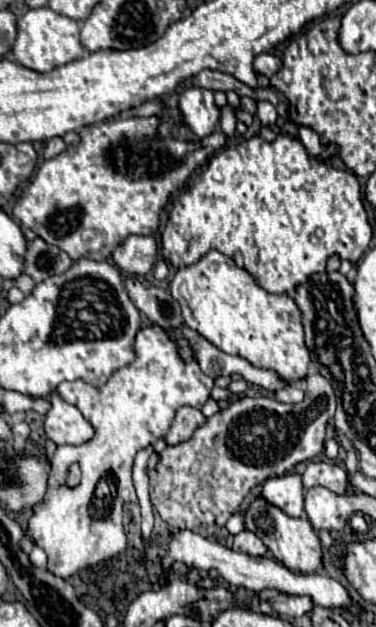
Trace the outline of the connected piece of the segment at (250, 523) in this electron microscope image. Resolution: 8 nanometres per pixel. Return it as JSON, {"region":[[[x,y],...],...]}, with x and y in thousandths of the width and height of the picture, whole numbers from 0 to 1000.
{"region":[[[678,791],[662,801],[662,810],[652,810],[652,817],[652,842],[678,848],[699,861],[699,868],[726,880],[737,896],[753,896],[753,903],[763,903],[769,909],[795,909],[795,915],[838,915],[859,909],[854,861],[822,829],[774,826],[742,810],[710,804],[694,791]]]}

